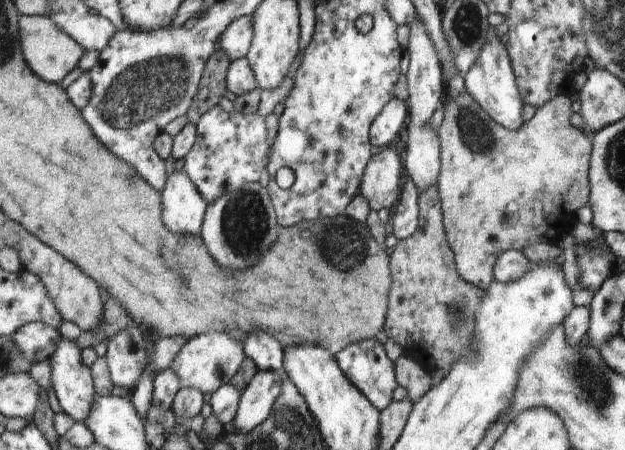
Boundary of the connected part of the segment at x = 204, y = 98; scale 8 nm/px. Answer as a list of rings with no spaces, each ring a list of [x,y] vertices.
[[[220,49],[214,50],[206,62],[198,84],[198,93],[191,99],[187,116],[189,122],[196,125],[204,113],[219,105],[226,93],[226,72],[231,59]]]

